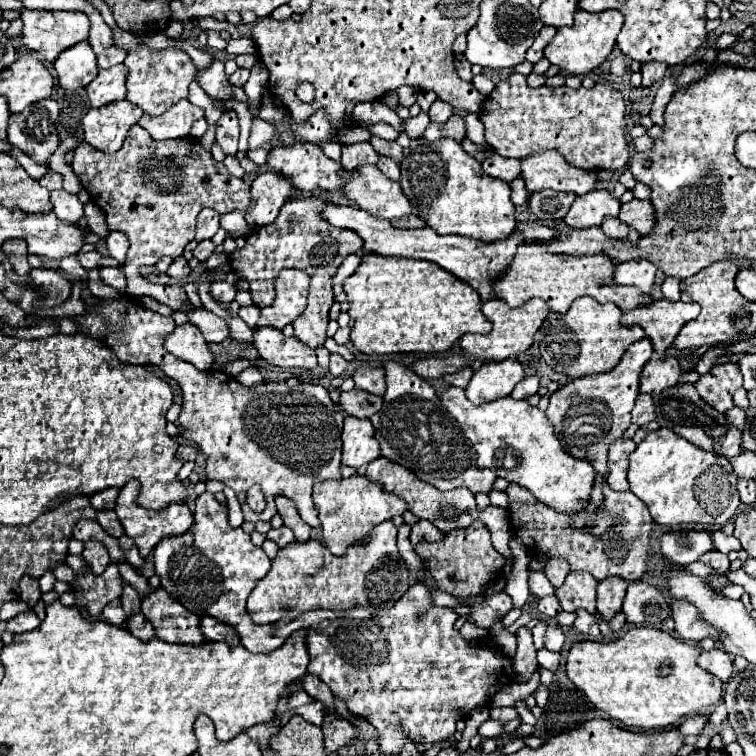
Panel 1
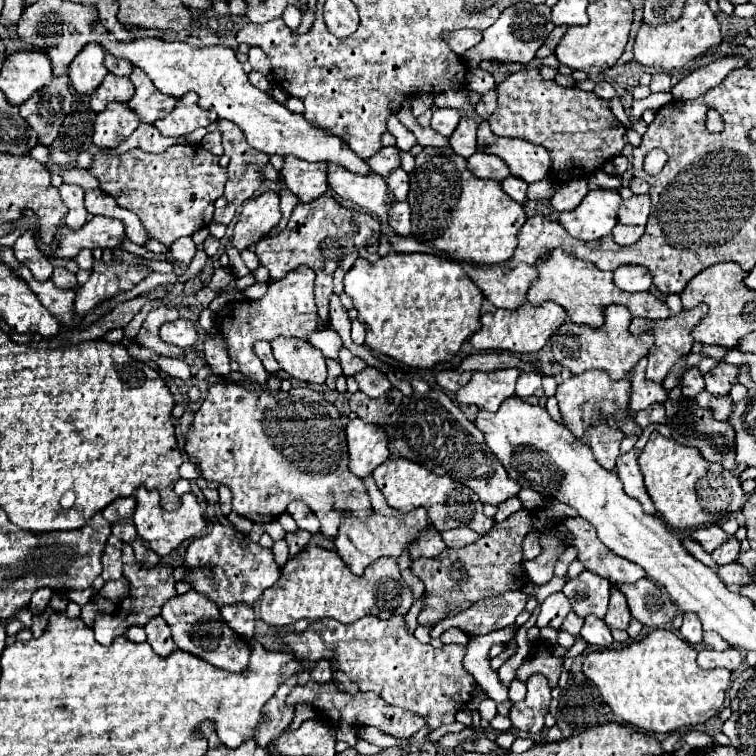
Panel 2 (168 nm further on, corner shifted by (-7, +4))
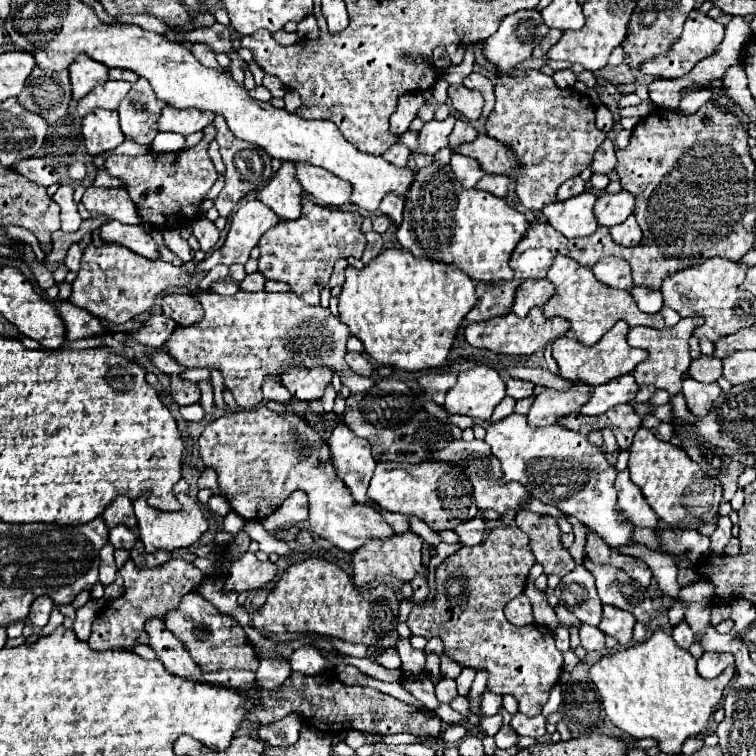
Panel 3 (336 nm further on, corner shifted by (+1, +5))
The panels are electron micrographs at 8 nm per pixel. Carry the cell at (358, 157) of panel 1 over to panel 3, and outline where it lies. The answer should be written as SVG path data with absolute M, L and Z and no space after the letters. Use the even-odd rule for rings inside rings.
M395 143L393 147L389 147L381 157L385 159L385 161L389 161L389 163L393 163L393 165L397 165L397 167L405 167L405 163L407 163L407 157L409 157L409 149L405 147L405 145L401 145L401 143Z

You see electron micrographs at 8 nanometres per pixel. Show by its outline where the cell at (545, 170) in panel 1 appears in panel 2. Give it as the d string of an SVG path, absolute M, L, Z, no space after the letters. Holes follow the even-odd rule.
M487 120L481 122L477 132L477 146L479 152L499 156L507 166L509 172L527 184L539 182L549 176L549 152L537 144L529 144L525 140L515 138L499 138L491 132Z

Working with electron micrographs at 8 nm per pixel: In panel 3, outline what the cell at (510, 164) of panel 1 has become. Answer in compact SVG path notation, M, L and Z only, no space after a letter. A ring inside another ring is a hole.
M453 153L451 157L451 169L457 175L457 179L461 181L463 187L475 187L479 183L479 179L485 175L483 167L479 165L479 161L475 161L473 157L465 157L459 153Z

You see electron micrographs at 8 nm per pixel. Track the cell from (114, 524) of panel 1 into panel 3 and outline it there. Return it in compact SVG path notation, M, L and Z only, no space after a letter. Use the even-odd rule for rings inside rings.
M115 525L113 529L109 529L109 543L115 549L131 549L135 545L135 533L133 529L125 527L125 525Z

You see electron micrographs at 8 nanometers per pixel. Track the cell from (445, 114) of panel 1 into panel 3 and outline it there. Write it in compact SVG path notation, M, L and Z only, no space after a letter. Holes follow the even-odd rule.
M450 115L443 121L433 119L429 123L423 125L423 129L419 131L419 147L417 153L437 153L439 149L449 146L448 136L450 135L456 118Z

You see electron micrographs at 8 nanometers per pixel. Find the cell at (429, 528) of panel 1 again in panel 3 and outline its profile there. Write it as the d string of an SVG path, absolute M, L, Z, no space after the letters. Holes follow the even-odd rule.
M477 515L477 517L473 517L473 519L469 519L469 521L461 523L461 525L457 525L453 531L459 535L459 543L461 545L469 545L469 547L479 545L485 539L483 517Z

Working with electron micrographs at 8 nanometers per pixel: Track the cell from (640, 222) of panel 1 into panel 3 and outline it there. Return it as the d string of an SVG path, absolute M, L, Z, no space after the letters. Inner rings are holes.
M627 191L615 195L603 193L595 203L595 217L603 227L613 227L623 223L629 215L633 215L633 211L635 211L635 197Z

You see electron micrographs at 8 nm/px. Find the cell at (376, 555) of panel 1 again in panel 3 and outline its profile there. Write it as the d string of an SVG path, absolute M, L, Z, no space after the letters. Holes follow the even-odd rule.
M309 557L291 563L281 579L269 591L263 607L251 615L251 625L261 633L319 633L339 637L349 643L395 647L399 601L385 583L357 587L351 577L335 563L321 557Z

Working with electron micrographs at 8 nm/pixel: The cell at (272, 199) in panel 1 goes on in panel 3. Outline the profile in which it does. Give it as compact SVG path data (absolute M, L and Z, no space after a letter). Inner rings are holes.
M251 199L239 211L231 217L229 233L225 237L225 243L221 249L207 255L201 263L197 263L199 271L209 271L211 267L223 263L245 263L249 259L249 251L257 245L259 237L273 227L279 221L279 217L261 201Z

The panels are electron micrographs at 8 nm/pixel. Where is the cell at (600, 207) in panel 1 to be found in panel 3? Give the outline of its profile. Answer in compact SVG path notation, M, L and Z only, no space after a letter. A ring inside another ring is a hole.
M585 191L573 199L567 199L565 203L559 203L559 201L551 203L541 211L547 217L547 223L561 235L569 239L587 237L595 233L595 229L599 227L593 213L595 201L597 201L597 195Z

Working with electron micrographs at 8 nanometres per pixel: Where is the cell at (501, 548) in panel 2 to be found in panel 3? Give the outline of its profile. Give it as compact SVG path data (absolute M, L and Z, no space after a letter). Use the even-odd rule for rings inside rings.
M501 525L489 531L487 539L479 543L477 547L461 547L453 555L449 555L437 569L435 569L435 597L429 601L413 601L413 587L405 583L401 587L403 599L413 603L413 609L407 619L407 627L413 635L421 637L435 637L439 635L445 643L445 651L451 659L455 659L461 667L475 667L485 669L489 673L487 689L497 695L515 695L519 701L519 711L525 715L537 715L541 713L543 705L549 699L551 687L559 681L561 667L563 667L563 653L555 647L553 633L547 627L539 625L515 627L511 625L505 615L503 607L509 599L523 593L527 583L527 573L531 565L535 563L535 557L529 549L527 535L517 525Z

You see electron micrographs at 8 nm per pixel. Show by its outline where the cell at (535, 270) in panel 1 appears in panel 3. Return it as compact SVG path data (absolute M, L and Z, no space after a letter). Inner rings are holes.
M559 255L549 269L547 279L555 285L555 295L541 307L545 317L555 317L555 315L565 317L571 325L573 335L585 345L597 343L599 337L603 337L605 331L609 331L617 319L623 319L627 325L647 325L647 327L655 327L655 329L665 327L663 317L659 313L649 315L649 313L639 311L639 307L635 305L629 291L621 291L621 289L603 285L601 281L597 281L597 277L593 275L591 269L581 267L571 257Z

